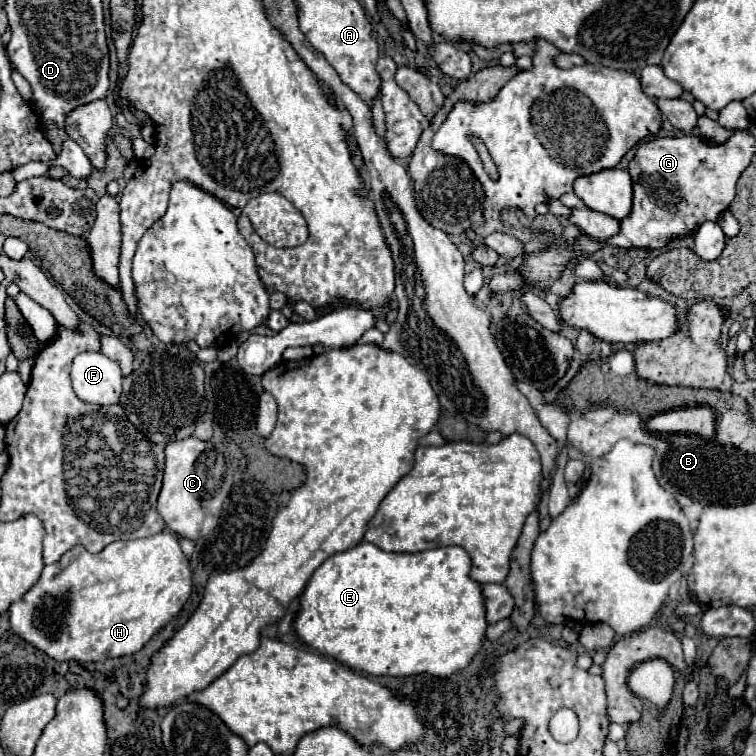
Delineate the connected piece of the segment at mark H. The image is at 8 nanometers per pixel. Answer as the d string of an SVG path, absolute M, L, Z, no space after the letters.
M158 532L138 540L118 540L96 554L84 546L74 546L58 562L44 566L40 580L10 606L10 624L18 636L58 662L100 662L138 652L180 612L190 592L190 562L180 550L178 536L172 532Z

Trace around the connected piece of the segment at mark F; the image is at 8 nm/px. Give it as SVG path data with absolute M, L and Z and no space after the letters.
M100 352L78 354L72 362L72 388L90 404L118 404L122 378L120 366Z

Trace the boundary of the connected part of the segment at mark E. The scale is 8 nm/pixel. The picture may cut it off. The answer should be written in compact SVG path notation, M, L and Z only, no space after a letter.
M362 540L358 546L346 550L346 552L338 552L334 556L330 556L310 578L308 586L304 588L302 596L300 596L300 610L294 618L294 630L298 634L298 638L312 650L320 652L322 656L334 658L338 662L342 662L344 666L352 668L352 670L360 670L366 674L374 674L374 676L416 676L416 674L432 674L432 676L452 676L454 672L466 668L470 664L470 660L474 658L474 654L480 650L488 622L486 622L486 610L484 610L484 598L482 598L482 590L480 584L474 582L470 576L470 556L464 548L460 546L446 546L446 548L434 548L434 550L424 550L424 552L416 552L416 554L396 554L396 552L384 552L382 548Z

